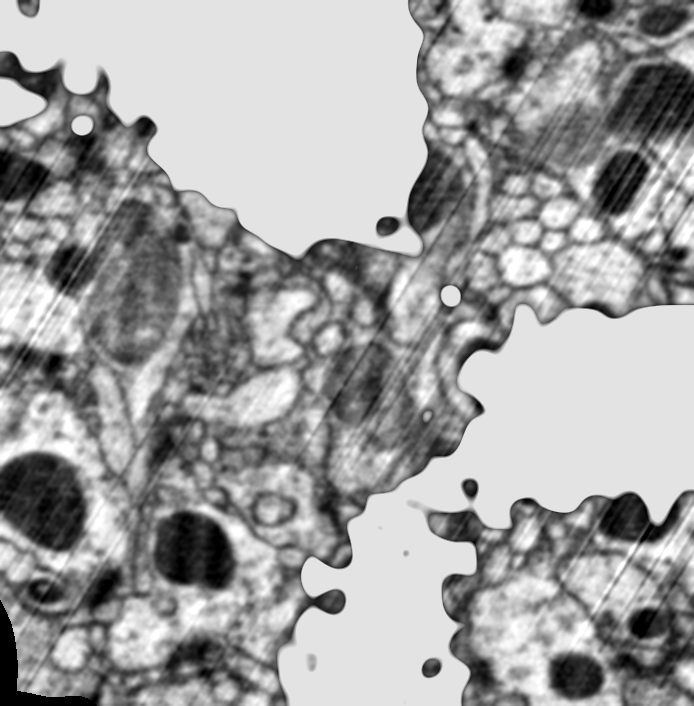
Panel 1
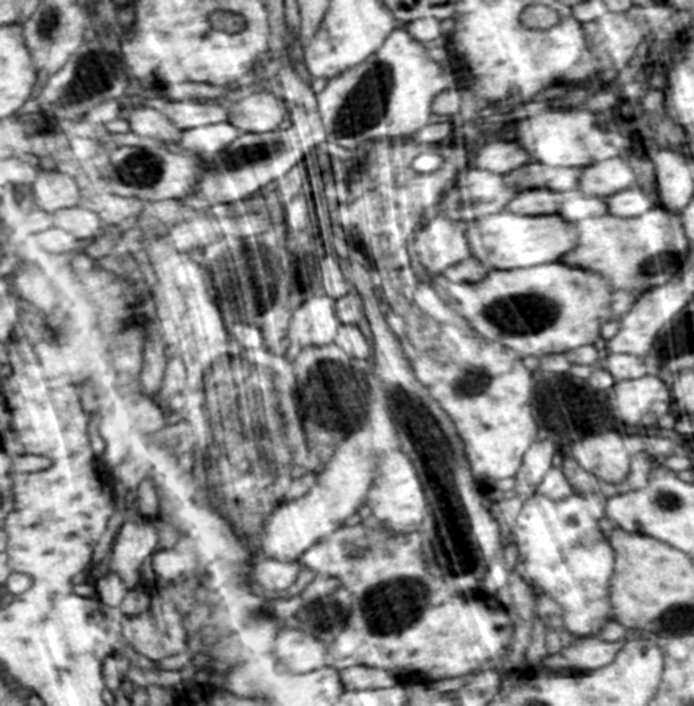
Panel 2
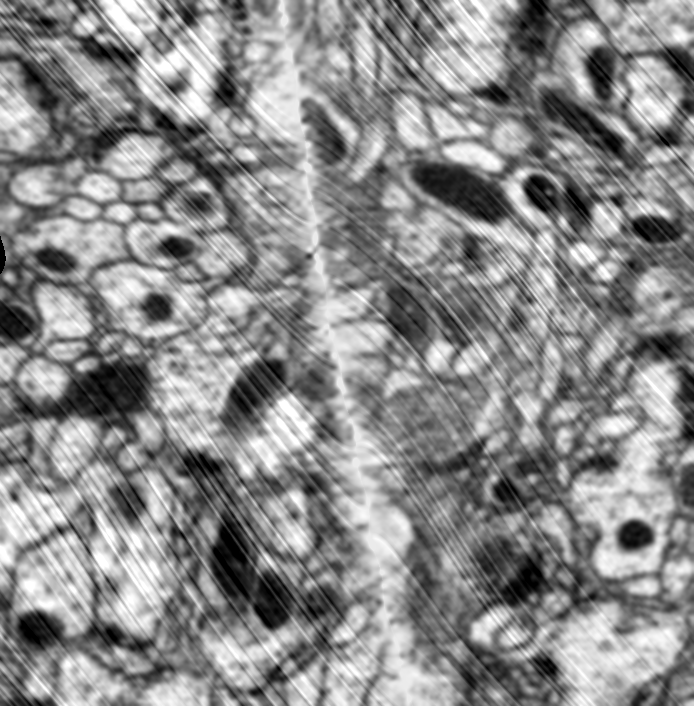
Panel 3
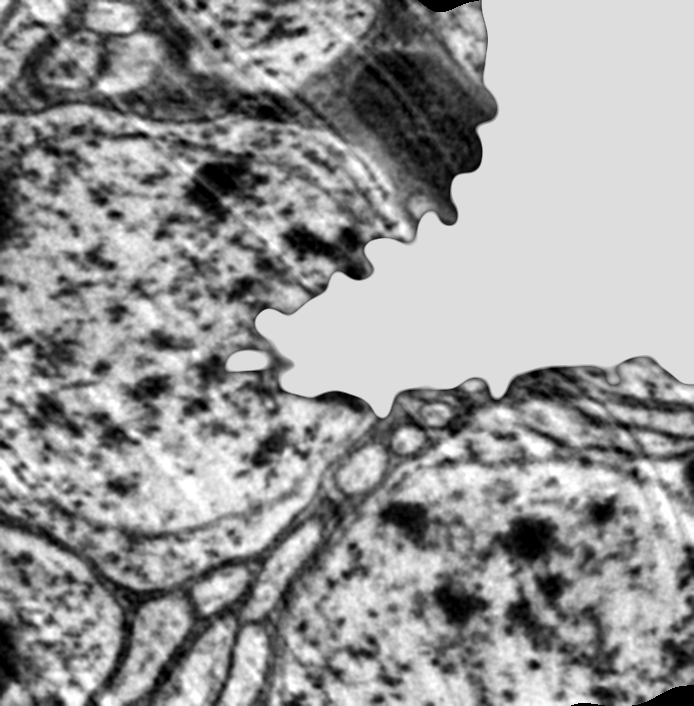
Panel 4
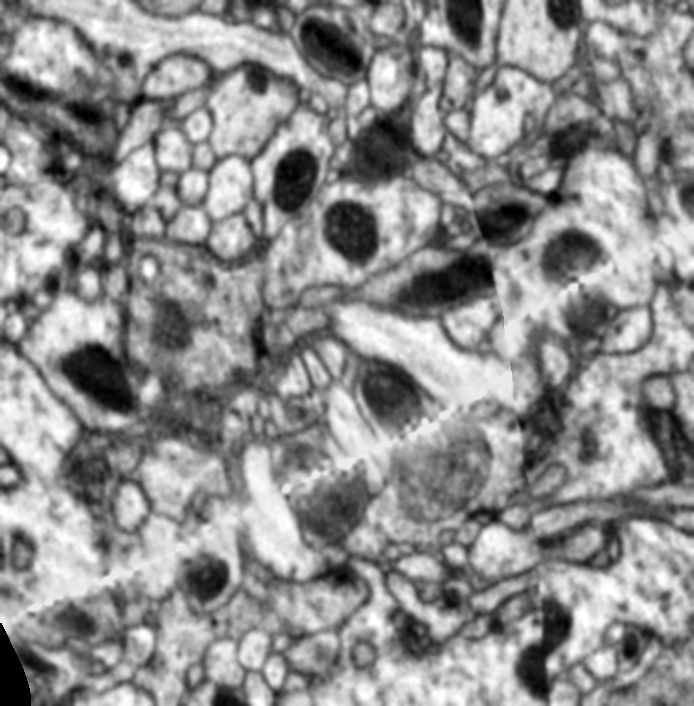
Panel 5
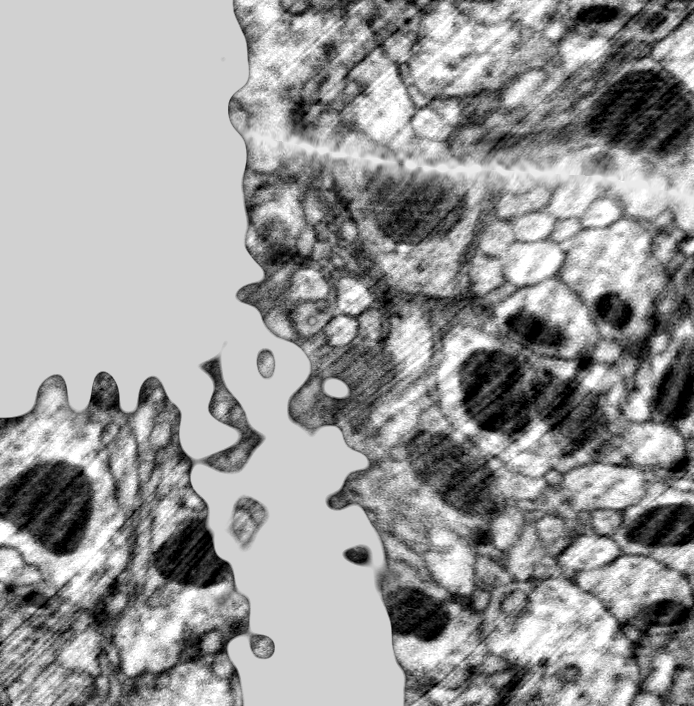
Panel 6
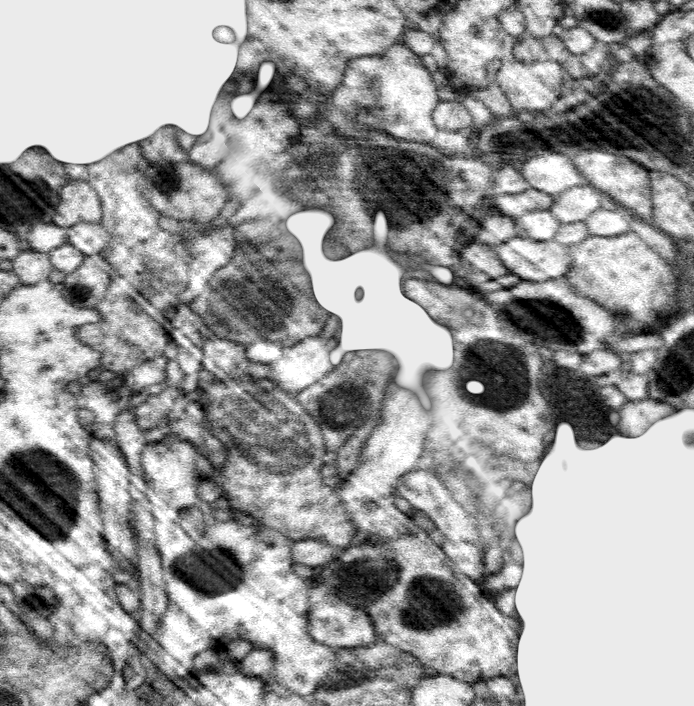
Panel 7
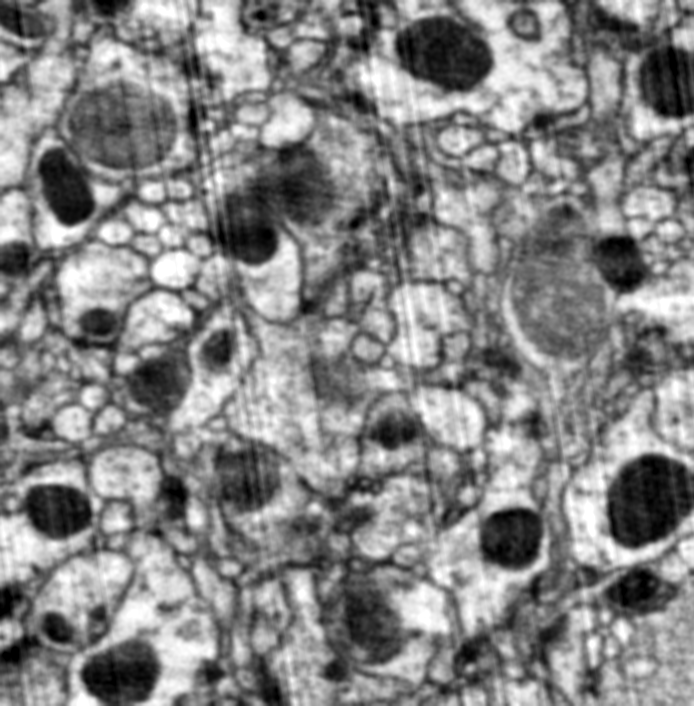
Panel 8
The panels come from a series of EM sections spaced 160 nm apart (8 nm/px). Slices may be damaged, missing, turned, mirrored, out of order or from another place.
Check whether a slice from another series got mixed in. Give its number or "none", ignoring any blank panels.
4

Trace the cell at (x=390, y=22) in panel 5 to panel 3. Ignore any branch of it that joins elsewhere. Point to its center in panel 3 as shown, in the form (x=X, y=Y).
(x=0, y=366)

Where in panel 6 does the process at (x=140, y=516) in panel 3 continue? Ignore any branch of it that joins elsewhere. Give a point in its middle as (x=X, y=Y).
(x=590, y=551)

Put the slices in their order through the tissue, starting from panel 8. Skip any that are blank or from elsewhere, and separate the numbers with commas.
8, 1, 6, 7, 5, 2, 3

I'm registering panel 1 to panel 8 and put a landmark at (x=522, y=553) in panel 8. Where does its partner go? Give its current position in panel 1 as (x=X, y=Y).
(x=171, y=553)

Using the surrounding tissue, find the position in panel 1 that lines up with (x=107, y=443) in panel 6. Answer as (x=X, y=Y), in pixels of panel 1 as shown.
(x=96, y=439)

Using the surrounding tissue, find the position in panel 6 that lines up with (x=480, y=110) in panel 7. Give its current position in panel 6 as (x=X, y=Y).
(x=463, y=116)

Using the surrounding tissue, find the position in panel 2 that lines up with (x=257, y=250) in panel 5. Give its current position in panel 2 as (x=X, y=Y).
(x=423, y=274)

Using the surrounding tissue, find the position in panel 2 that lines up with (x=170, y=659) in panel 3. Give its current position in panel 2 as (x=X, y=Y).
(x=539, y=647)

